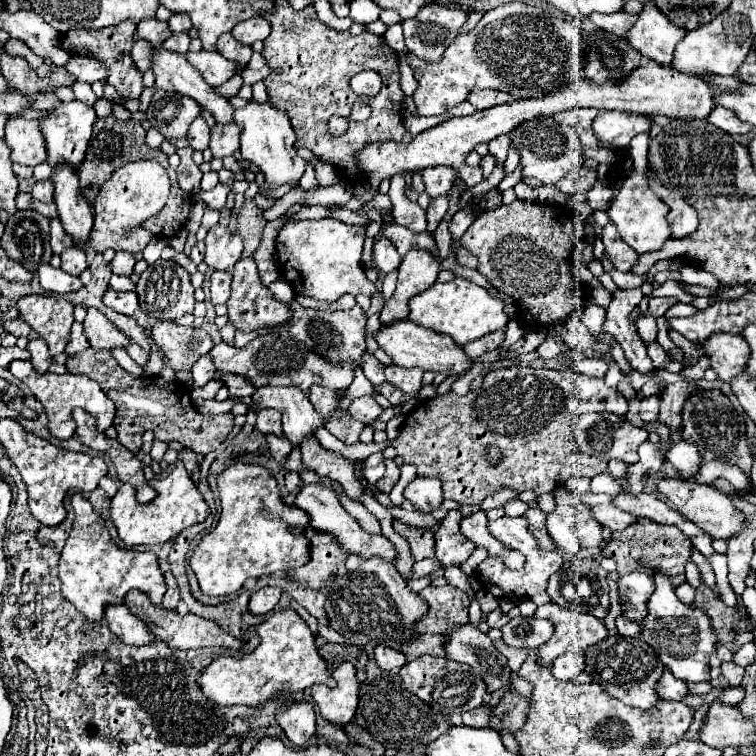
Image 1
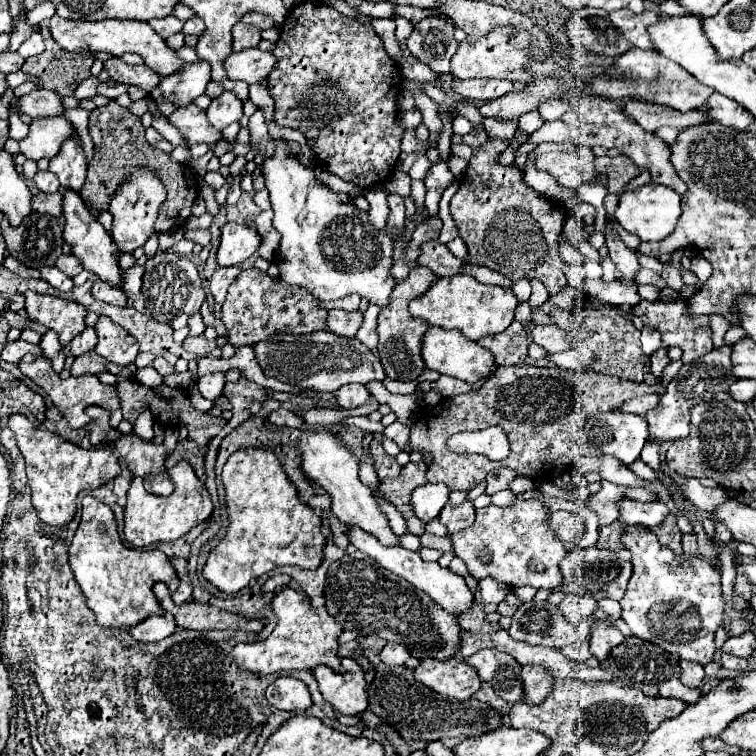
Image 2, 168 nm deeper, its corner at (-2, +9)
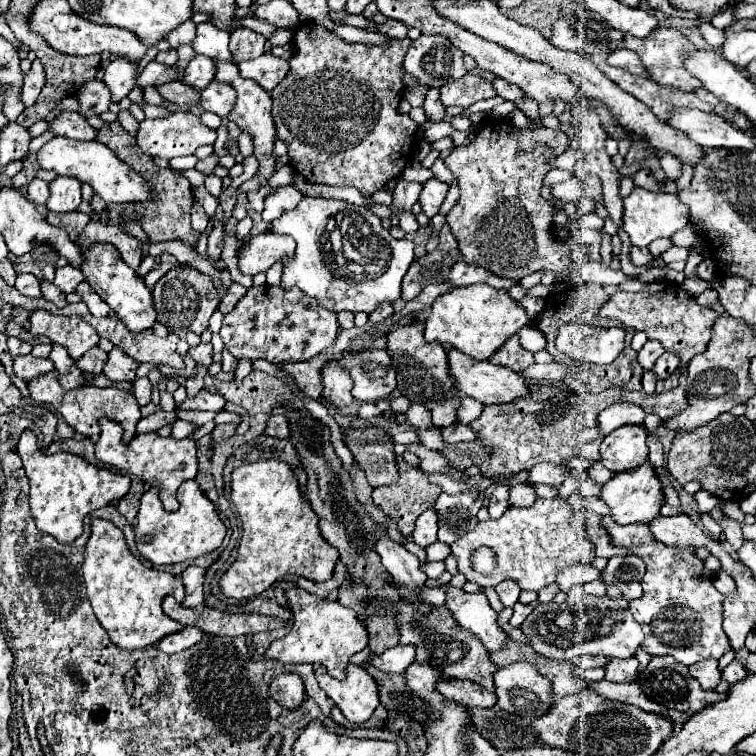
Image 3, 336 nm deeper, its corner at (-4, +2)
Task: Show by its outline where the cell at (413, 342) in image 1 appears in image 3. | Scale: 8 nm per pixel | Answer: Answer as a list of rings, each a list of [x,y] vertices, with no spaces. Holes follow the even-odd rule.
[[[449,349],[447,355],[449,355],[451,375],[455,377],[455,385],[457,385],[461,395],[473,397],[483,405],[501,405],[501,403],[511,403],[515,399],[529,397],[529,387],[525,385],[525,381],[519,373],[509,371],[505,367],[499,367],[499,365],[493,365],[489,361],[477,361],[469,355],[463,355],[457,349]]]

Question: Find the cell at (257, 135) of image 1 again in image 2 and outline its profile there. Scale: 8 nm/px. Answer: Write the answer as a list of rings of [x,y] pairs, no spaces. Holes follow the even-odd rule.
[[[275,138],[273,140],[275,150],[271,156],[265,156],[263,160],[263,176],[267,182],[267,190],[271,194],[271,204],[273,204],[273,226],[281,234],[281,254],[277,254],[277,266],[279,266],[279,276],[283,282],[305,288],[311,292],[317,300],[337,300],[347,294],[361,294],[367,298],[371,304],[377,306],[387,306],[389,304],[389,294],[395,288],[395,280],[389,274],[391,268],[391,252],[393,252],[393,242],[395,238],[387,230],[377,230],[369,218],[367,212],[359,210],[355,204],[349,202],[347,194],[333,192],[319,184],[315,180],[313,170],[305,168],[297,154],[291,154],[289,142],[285,138]]]

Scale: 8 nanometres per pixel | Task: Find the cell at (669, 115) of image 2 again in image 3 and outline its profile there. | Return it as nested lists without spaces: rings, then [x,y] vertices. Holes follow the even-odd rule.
[[[675,109],[667,121],[671,127],[681,129],[689,139],[709,149],[743,149],[753,151],[755,141],[745,131],[733,127],[725,117],[703,113],[699,109]]]

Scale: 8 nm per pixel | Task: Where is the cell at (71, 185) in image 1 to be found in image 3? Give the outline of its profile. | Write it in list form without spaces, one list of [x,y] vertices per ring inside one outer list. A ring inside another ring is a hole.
[[[95,245],[87,251],[83,251],[85,255],[85,263],[81,267],[85,281],[93,287],[93,291],[111,307],[111,311],[125,323],[125,327],[129,327],[129,331],[133,333],[141,333],[141,331],[149,331],[155,325],[155,307],[153,307],[153,297],[151,291],[145,287],[143,279],[127,267],[127,263],[121,263],[121,257],[117,255],[115,247],[111,245]]]

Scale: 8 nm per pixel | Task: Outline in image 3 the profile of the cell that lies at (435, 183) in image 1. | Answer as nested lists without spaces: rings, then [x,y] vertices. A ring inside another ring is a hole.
[[[431,179],[423,185],[419,203],[421,203],[421,209],[425,215],[437,215],[439,213],[439,207],[447,195],[447,189],[449,189],[447,183],[441,183],[439,179]]]

